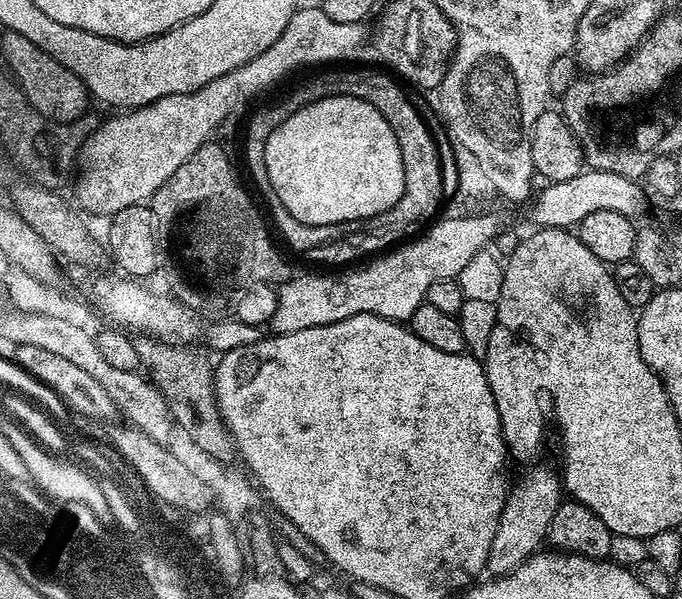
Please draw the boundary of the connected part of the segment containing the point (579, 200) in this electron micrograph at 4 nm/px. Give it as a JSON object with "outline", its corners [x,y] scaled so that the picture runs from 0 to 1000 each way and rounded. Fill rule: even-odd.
{"outline":[[[858,284],[842,297],[817,301],[805,306],[784,322],[780,341],[780,367],[792,381],[831,381],[848,377],[859,357],[871,357],[871,351],[900,351],[913,361],[937,364],[944,354],[946,316],[930,301],[921,301],[912,290],[894,290]]]}

